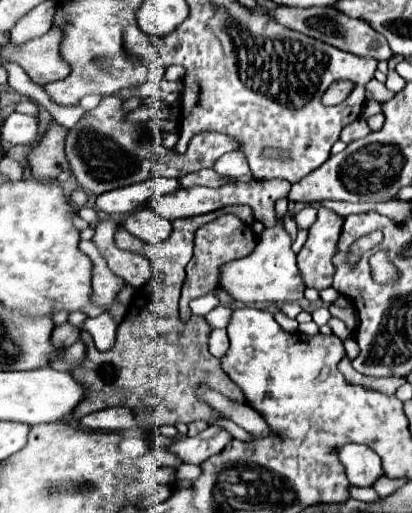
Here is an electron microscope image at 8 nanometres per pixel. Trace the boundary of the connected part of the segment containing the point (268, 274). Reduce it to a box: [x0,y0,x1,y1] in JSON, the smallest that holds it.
[222,198,304,302]

